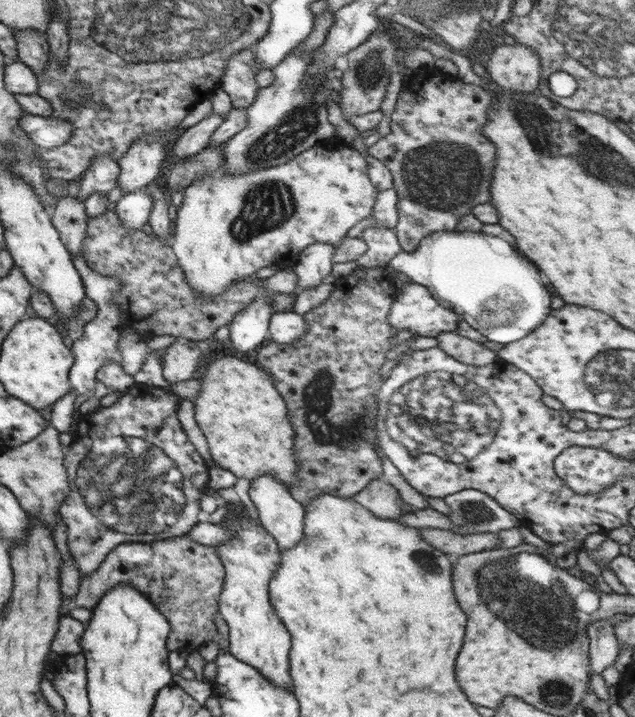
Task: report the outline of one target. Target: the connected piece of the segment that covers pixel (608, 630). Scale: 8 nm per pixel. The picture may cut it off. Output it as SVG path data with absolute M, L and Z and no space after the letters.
M598 619L588 626L589 665L592 672L602 674L610 664L614 664L619 654L619 644L614 634L611 619Z

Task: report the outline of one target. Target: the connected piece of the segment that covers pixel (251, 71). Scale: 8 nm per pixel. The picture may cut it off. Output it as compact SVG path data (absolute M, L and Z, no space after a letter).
M246 47L238 54L232 54L224 66L220 87L229 94L233 108L247 109L260 90L255 79L257 70L253 63L253 48Z

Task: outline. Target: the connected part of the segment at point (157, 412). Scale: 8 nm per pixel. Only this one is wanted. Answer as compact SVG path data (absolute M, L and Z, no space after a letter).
M135 383L132 387L127 389L122 397L118 399L116 404L112 406L99 407L98 409L89 412L88 414L80 415L80 423L73 434L73 442L69 448L66 449L66 457L64 466L68 475L68 482L72 484L70 494L66 500L62 502L59 508L59 516L62 521L66 523L67 529L67 545L70 548L74 561L78 563L80 576L88 575L94 572L102 561L106 558L109 552L114 550L114 547L122 543L151 543L159 541L160 539L167 539L186 534L198 521L198 513L200 512L200 498L207 489L209 482L209 468L206 465L207 460L203 459L195 446L188 440L188 436L180 424L177 417L176 410L179 408L180 400L176 393L172 392L170 388L144 386L141 383Z

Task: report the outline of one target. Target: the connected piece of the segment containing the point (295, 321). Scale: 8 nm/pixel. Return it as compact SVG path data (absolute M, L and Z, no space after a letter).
M294 312L273 314L269 322L269 339L280 344L298 341L308 333L308 324L302 315Z

